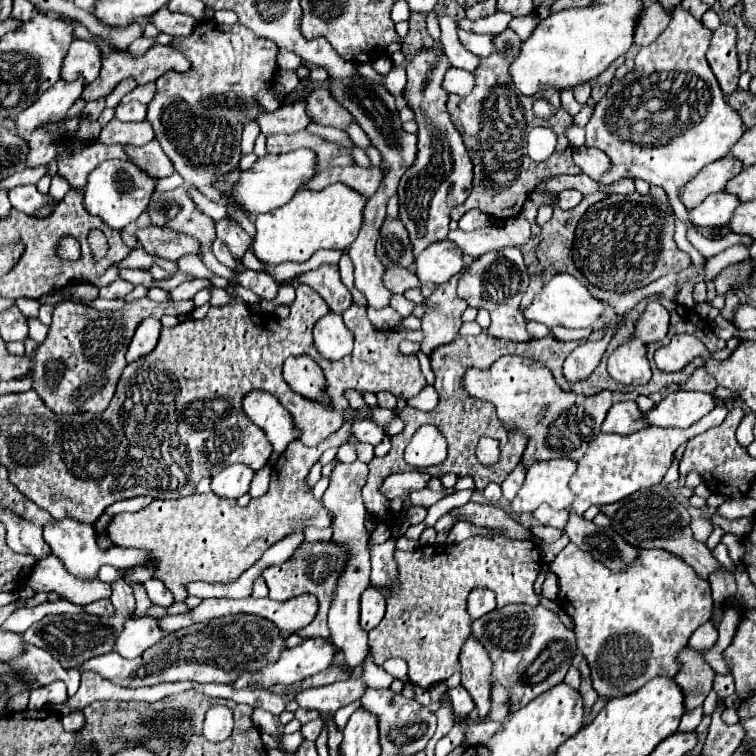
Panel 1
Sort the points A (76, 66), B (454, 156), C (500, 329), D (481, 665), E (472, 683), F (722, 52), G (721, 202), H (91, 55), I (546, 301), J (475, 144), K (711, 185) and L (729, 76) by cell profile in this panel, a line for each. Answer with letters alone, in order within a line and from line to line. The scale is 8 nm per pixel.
A H
B
C
D E
F L
G
I
J
K

